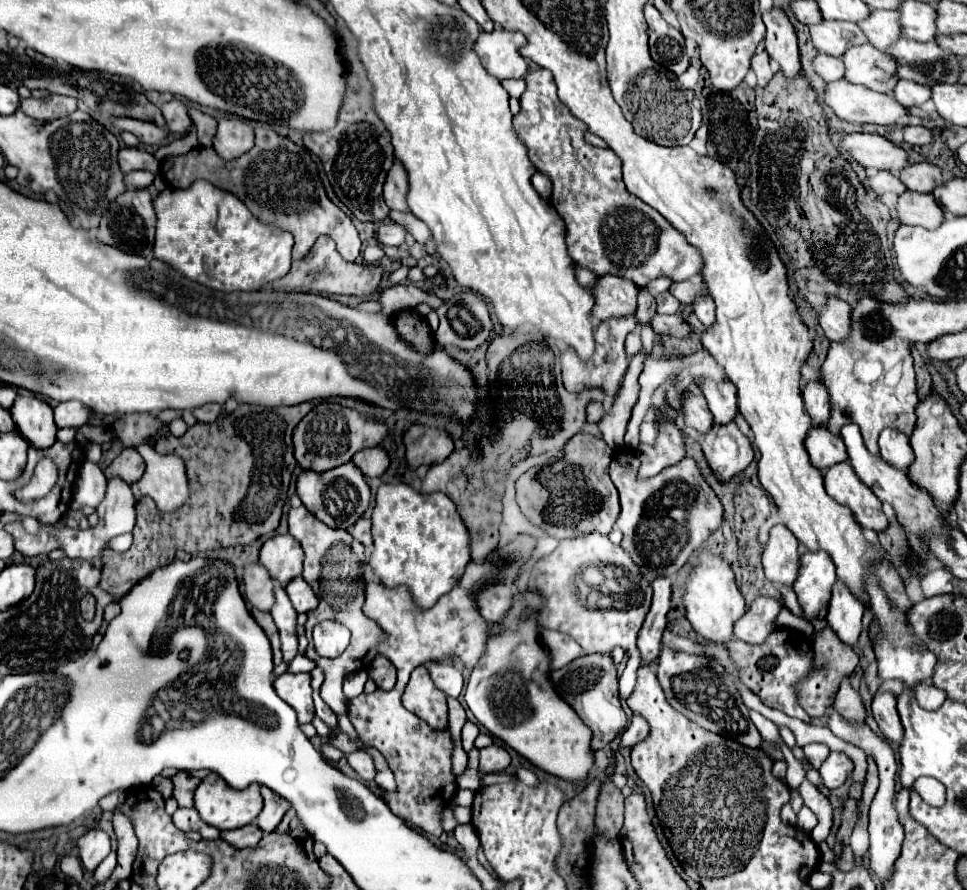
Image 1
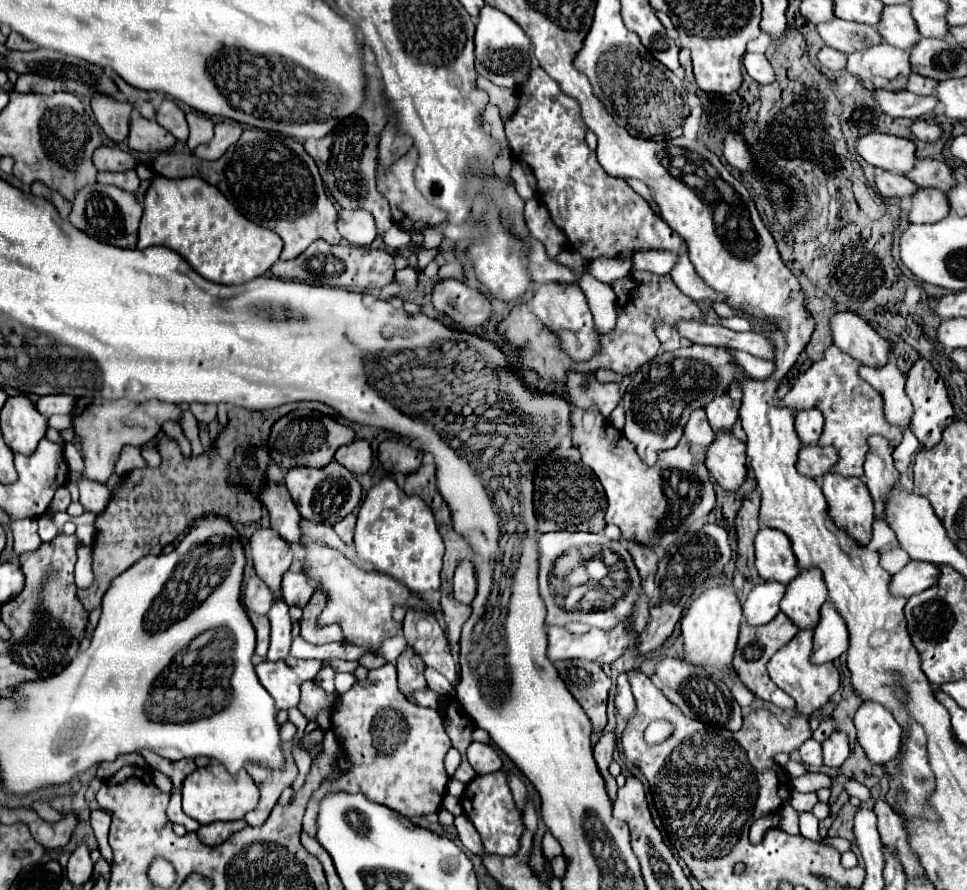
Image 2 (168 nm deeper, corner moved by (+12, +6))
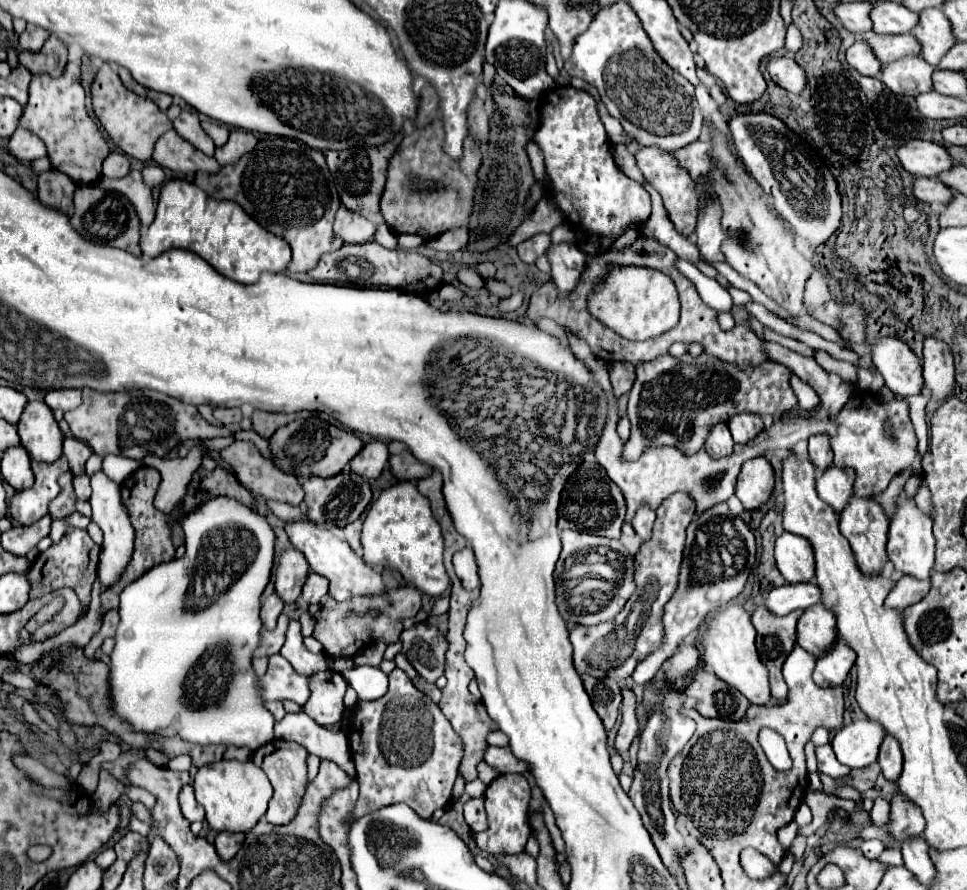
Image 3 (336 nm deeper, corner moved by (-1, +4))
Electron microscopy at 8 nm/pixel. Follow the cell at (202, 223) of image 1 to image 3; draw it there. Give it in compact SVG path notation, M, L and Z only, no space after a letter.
M169 180L161 188L155 220L141 236L141 250L149 258L171 248L199 254L219 274L241 284L255 284L261 272L283 272L291 260L289 244L261 228L237 202L215 200L187 180Z

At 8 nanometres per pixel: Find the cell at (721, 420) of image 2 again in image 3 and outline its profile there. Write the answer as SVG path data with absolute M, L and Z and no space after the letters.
M741 412L731 418L729 430L737 444L747 444L747 442L751 442L751 438L755 438L757 434L761 434L765 430L765 424L757 414Z

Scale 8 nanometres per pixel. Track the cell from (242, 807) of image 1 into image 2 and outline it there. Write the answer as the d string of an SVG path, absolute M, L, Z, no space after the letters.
M212 762L210 766L196 768L184 780L182 808L190 818L198 820L200 824L212 824L218 820L240 820L256 804L258 804L258 788L246 770L240 770L236 776L230 776L222 764Z

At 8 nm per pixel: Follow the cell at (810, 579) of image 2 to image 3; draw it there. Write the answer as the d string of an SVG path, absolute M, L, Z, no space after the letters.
M823 604L807 608L797 622L797 644L815 658L821 658L823 654L827 654L827 650L831 650L835 640L835 614Z

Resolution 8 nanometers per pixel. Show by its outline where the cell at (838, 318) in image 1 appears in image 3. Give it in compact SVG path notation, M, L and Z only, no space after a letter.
M881 338L873 344L873 364L883 374L885 384L897 396L923 392L923 368L911 348L897 338Z

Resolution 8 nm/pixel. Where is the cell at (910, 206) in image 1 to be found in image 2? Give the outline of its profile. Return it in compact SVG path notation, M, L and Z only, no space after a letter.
M920 188L916 194L912 194L912 208L908 214L908 220L914 224L926 224L926 222L938 222L942 216L950 212L946 194L936 188Z

